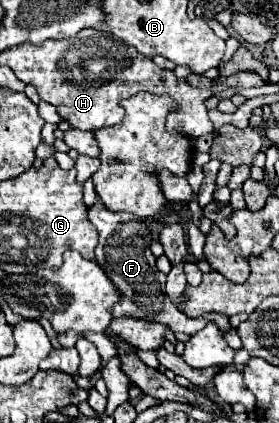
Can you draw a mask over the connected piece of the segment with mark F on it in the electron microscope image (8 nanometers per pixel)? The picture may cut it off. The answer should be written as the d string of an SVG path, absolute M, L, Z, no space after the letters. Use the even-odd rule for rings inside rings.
M96 201L90 209L88 209L88 219L90 223L102 227L104 229L112 229L112 237L108 237L106 241L102 241L102 247L98 247L98 257L96 261L100 263L100 267L104 269L104 273L114 281L114 285L120 289L122 297L118 301L118 305L114 305L114 317L140 317L140 319L148 319L148 321L156 321L166 325L170 331L180 331L186 335L194 335L200 329L204 329L208 323L216 323L216 327L226 335L232 327L226 315L220 313L206 313L202 317L186 317L172 301L170 297L166 297L164 291L164 283L166 283L166 275L160 273L156 269L156 259L150 251L150 243L152 243L152 229L148 225L146 219L134 217L130 213L114 213L110 209L106 209L100 201ZM110 247L112 247L112 257L110 257Z

